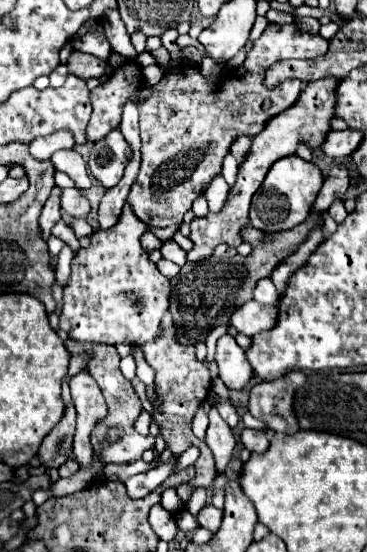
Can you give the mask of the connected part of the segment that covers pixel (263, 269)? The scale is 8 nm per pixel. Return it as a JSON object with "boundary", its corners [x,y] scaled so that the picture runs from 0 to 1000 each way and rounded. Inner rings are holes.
{"boundary":[[[837,393],[826,408],[809,408],[793,418],[760,418],[760,422],[733,422],[728,437],[706,447],[689,451],[684,462],[657,466],[640,462],[629,469],[597,469],[597,466],[569,466],[537,476],[504,476],[493,491],[466,505],[466,549],[460,549],[460,567],[477,582],[477,611],[493,625],[537,625],[553,621],[564,603],[586,589],[624,585],[629,567],[684,545],[684,527],[695,513],[717,502],[733,502],[738,491],[749,487],[755,476],[766,476],[782,462],[793,462],[809,444],[837,429],[837,422],[875,404],[875,393]]]}

